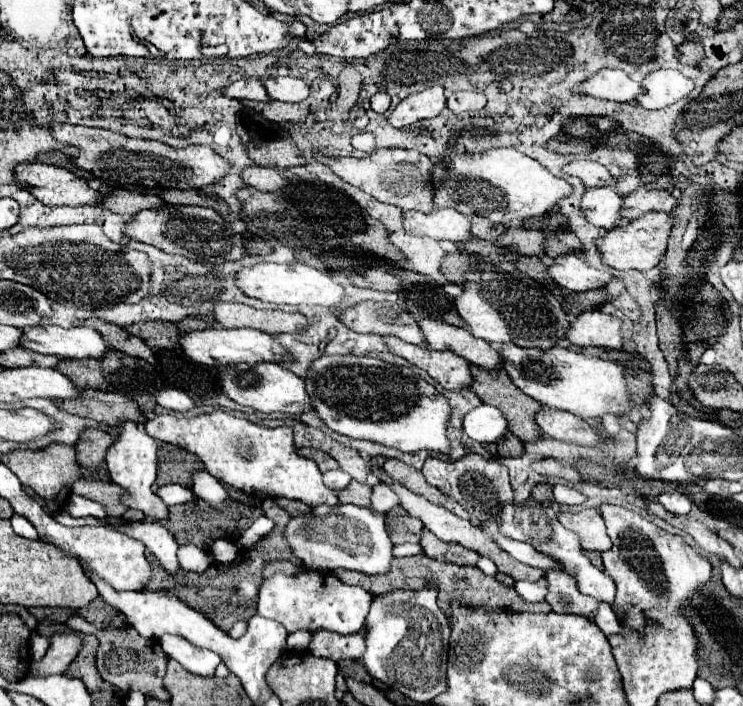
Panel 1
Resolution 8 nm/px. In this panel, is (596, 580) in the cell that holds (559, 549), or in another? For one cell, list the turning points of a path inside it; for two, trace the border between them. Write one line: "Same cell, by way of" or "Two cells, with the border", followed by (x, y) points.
Same cell, by way of (578, 560)

